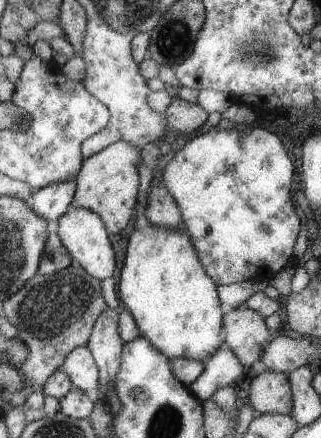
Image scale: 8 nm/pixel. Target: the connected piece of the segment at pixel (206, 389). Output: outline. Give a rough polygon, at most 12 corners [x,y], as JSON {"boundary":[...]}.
{"boundary":[[227,345],[189,386],[201,402],[244,384],[247,369]]}

